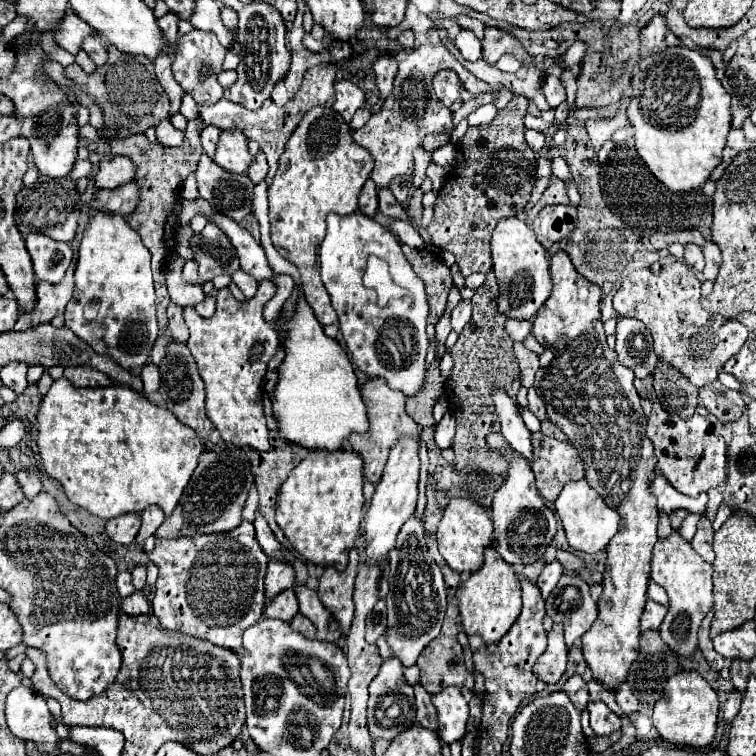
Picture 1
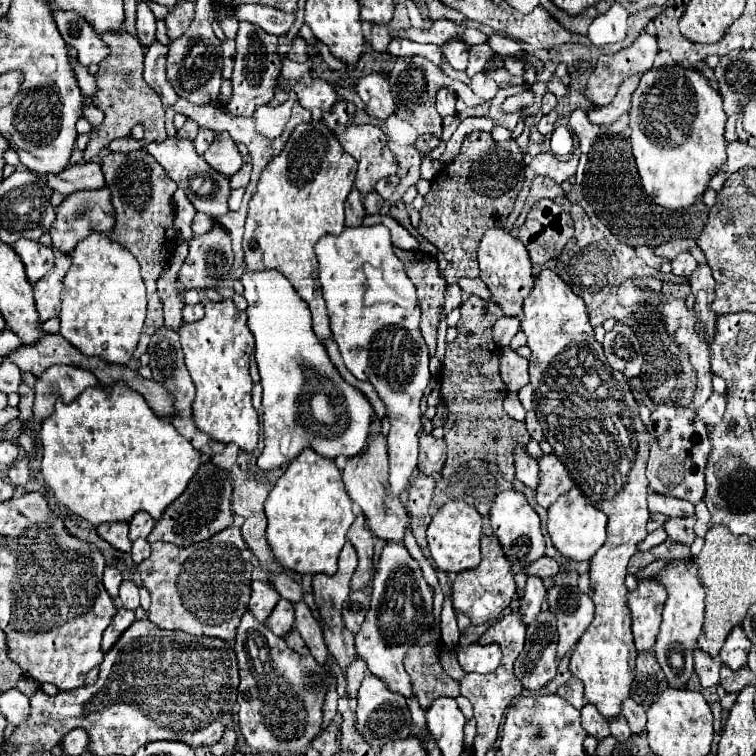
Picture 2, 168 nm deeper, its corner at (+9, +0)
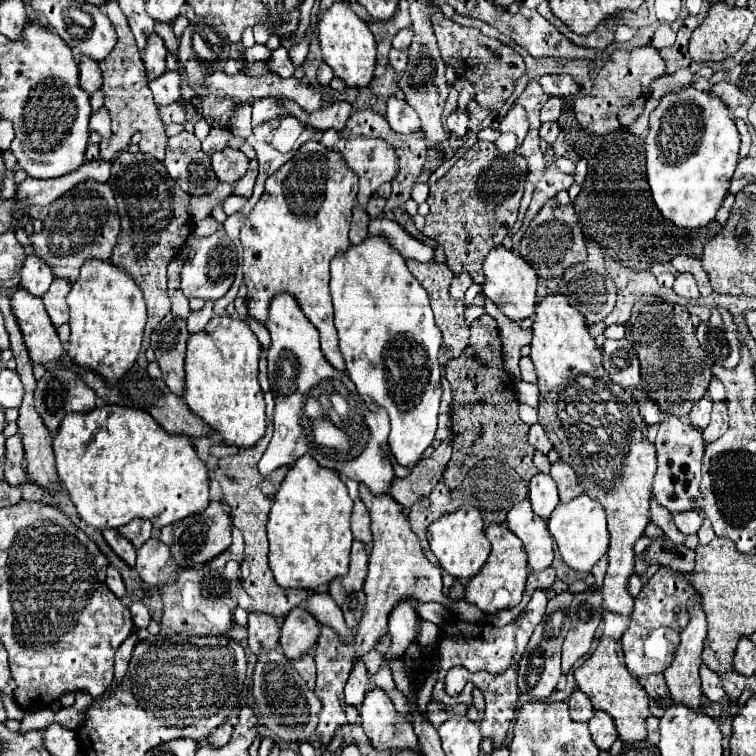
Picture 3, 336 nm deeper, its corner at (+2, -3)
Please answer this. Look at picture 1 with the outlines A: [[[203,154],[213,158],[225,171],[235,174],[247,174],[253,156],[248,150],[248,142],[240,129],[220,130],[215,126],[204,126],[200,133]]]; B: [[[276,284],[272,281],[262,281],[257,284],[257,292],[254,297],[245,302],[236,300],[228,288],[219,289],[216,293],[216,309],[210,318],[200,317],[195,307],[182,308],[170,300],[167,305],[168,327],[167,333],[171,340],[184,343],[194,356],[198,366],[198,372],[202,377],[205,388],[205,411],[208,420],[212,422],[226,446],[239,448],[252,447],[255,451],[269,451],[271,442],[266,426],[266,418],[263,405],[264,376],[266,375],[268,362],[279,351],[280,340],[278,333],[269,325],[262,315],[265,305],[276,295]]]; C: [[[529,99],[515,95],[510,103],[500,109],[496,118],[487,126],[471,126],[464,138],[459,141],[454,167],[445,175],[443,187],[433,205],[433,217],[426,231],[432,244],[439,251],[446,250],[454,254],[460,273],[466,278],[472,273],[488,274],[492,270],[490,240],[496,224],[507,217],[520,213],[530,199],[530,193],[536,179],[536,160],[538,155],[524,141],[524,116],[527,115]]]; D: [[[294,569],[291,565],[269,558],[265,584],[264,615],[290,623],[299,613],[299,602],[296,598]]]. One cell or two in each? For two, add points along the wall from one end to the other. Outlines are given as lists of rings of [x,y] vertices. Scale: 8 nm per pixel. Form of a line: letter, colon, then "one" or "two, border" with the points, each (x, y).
A: two, border (221, 130), (212, 154), (213, 157)
B: two, border (184, 308), (182, 316), (188, 330), (185, 344)
C: one
D: two, border (292, 589), (286, 588), (266, 605)

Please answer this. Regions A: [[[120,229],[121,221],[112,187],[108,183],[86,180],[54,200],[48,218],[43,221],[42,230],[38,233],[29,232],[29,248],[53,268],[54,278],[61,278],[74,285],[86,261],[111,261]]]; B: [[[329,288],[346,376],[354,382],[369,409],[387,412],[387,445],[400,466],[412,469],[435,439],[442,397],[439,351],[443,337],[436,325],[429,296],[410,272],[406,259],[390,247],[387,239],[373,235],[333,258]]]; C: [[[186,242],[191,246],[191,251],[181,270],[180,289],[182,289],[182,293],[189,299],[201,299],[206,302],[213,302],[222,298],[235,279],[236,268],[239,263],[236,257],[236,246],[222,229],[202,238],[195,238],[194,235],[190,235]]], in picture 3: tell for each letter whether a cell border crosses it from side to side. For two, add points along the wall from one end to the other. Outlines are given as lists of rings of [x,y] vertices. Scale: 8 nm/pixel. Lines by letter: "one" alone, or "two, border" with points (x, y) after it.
A: one
B: one
C: one

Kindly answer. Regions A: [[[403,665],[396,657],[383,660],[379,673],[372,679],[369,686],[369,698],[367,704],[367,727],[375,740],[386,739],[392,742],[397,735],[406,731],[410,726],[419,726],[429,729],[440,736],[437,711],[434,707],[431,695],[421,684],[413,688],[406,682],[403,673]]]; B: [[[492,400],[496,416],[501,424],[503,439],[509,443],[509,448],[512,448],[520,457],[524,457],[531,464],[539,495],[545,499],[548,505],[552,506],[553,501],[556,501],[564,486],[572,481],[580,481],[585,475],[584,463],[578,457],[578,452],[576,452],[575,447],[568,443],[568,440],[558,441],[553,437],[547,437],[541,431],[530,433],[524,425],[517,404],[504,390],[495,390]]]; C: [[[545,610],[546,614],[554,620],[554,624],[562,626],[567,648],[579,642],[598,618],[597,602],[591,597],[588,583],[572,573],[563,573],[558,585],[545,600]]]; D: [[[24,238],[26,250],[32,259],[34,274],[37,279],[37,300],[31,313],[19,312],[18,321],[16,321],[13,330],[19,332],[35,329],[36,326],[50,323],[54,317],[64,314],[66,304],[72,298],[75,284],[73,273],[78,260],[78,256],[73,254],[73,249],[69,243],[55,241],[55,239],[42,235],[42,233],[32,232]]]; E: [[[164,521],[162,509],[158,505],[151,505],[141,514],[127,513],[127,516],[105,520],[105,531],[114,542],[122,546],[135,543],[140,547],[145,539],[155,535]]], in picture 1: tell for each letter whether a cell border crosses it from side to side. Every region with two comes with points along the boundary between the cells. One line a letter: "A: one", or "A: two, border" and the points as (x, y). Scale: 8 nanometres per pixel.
A: two, border (413, 687), (415, 719), (417, 723)
B: two, border (531, 433), (530, 439), (534, 455), (531, 464)
C: one
D: two, border (73, 254), (63, 277), (58, 282), (46, 280), (39, 280), (37, 282)
E: two, border (139, 514), (140, 524), (134, 542)

